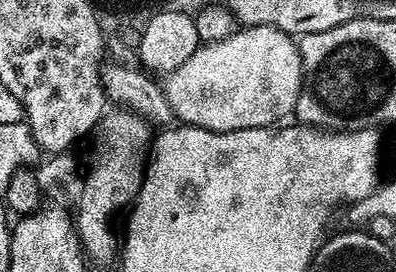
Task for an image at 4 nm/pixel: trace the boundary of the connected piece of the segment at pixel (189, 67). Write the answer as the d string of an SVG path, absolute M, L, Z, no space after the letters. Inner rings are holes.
M244 26L234 34L230 34L230 38L225 40L219 40L213 44L201 43L200 48L194 50L194 54L190 54L190 58L186 58L186 62L182 62L182 66L178 66L173 72L169 72L163 77L162 87L172 107L173 115L180 124L192 124L196 128L205 128L211 132L233 132L236 130L236 124L234 124L234 84L244 84L242 82L244 78L260 78L262 80L262 76L288 76L288 84L294 84L294 92L302 91L304 89L304 63L300 57L300 49L297 41L287 32L270 26L256 26L254 28Z

